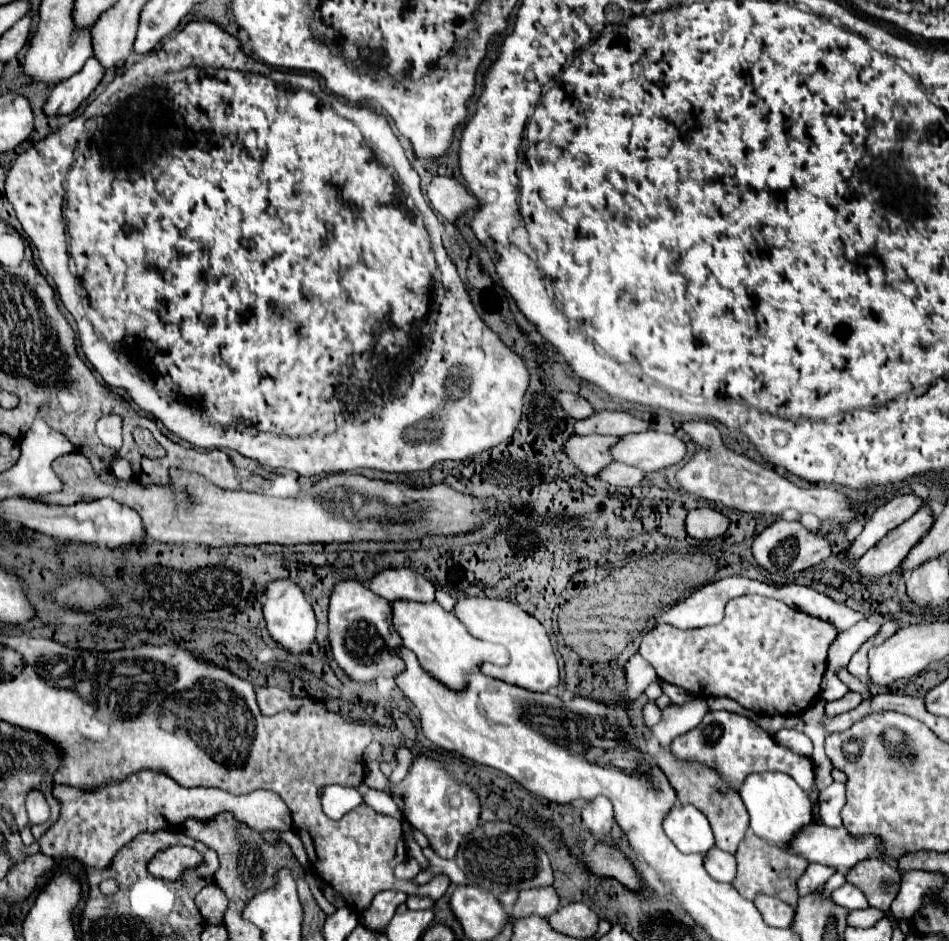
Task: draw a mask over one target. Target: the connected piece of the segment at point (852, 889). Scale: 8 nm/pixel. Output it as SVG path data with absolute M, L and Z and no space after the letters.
M845 882L841 888L833 890L831 898L835 900L835 904L839 904L839 906L843 906L847 910L861 910L861 908L869 906L863 892L857 886L849 884L849 882Z

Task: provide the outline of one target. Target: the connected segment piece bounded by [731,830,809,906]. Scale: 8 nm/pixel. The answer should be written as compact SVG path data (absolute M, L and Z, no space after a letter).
M751 830L745 834L745 840L741 840L741 844L737 846L735 858L737 858L737 876L731 886L737 888L741 896L745 896L747 900L753 900L757 894L767 894L787 902L789 906L797 904L797 878L805 872L809 864L805 858L797 854L789 854L777 848L775 844L761 840Z

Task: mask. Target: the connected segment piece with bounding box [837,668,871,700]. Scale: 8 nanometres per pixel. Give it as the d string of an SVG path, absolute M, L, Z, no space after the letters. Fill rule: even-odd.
M841 668L841 670L837 672L837 676L839 676L847 686L849 686L849 690L855 690L855 692L859 690L859 692L863 694L863 698L865 698L865 700L869 700L869 698L871 698L871 692L869 692L867 684L865 684L865 682L861 682L859 678L855 678L853 674L849 674L849 672L847 672L847 668Z

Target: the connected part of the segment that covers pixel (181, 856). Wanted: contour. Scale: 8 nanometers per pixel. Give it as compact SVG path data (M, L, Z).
M175 845L159 851L147 865L156 877L175 881L185 871L196 868L203 861L202 854L191 847Z

